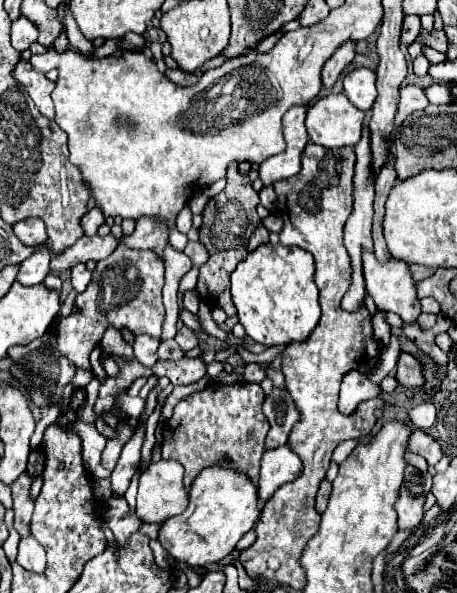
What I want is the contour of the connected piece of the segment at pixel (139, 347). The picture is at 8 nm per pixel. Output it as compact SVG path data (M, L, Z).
M138 335L132 343L134 347L134 357L146 365L146 367L152 367L156 361L158 361L158 345L160 341L156 337L150 337L150 335Z

